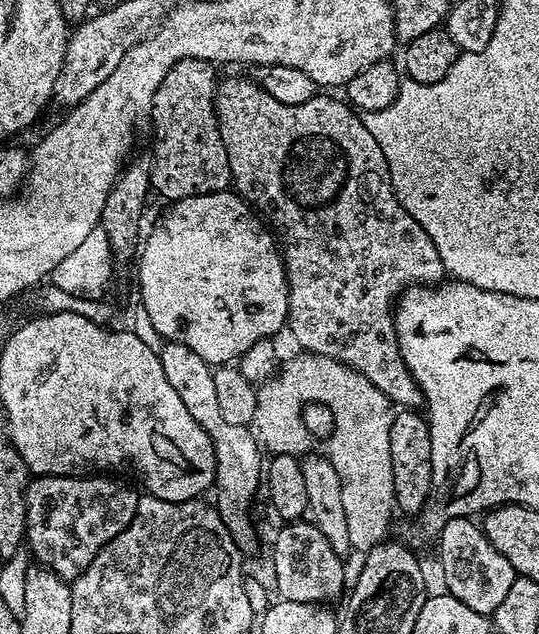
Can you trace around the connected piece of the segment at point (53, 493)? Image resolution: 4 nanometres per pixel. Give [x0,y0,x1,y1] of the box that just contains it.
[25,473,140,581]

